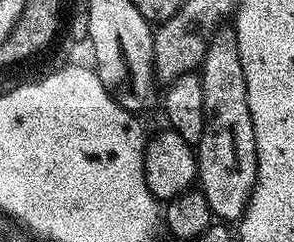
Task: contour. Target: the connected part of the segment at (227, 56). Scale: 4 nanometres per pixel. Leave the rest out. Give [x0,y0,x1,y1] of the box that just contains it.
[196,27,256,223]

